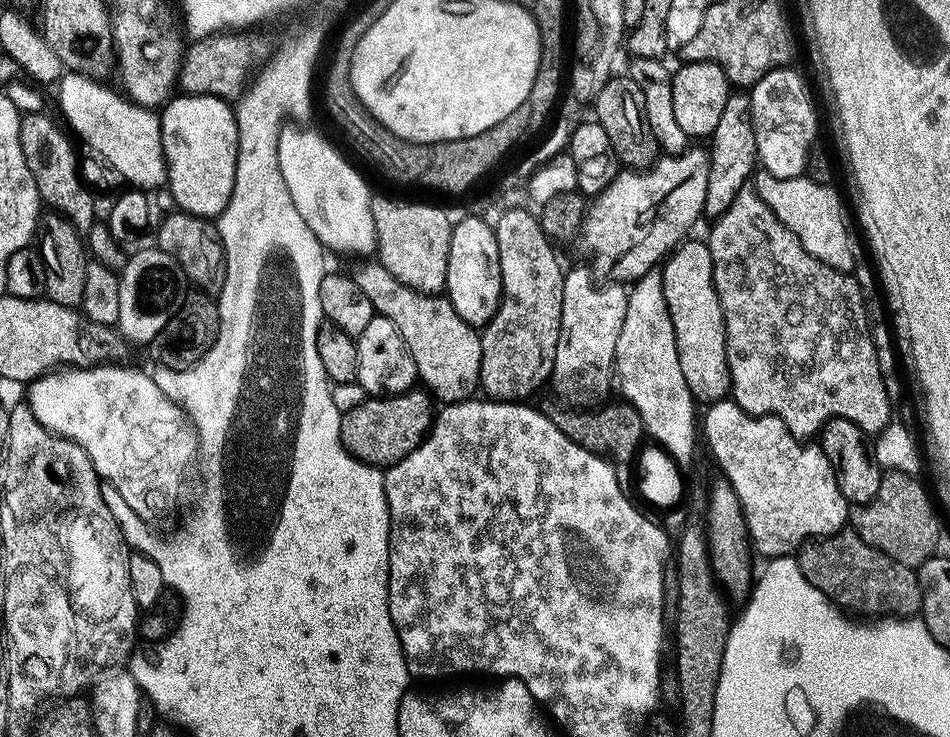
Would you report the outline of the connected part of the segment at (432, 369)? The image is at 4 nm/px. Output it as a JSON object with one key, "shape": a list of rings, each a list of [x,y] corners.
{"shape":[[[384,278],[378,295],[378,312],[398,326],[402,342],[406,342],[410,354],[414,354],[419,383],[441,405],[463,404],[477,395],[482,374],[481,333],[458,318],[458,310],[454,310],[447,298],[440,294],[427,296],[402,282]]]}

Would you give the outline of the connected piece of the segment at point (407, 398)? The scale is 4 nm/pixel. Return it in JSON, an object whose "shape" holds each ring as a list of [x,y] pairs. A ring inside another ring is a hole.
{"shape":[[[413,390],[400,396],[368,398],[356,410],[340,417],[340,441],[356,460],[372,468],[387,470],[410,458],[426,439],[434,423],[434,400],[427,391]]]}

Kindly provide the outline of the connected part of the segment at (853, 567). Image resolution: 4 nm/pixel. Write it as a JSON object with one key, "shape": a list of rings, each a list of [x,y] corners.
{"shape":[[[854,530],[837,532],[834,536],[805,544],[798,553],[798,563],[804,577],[841,609],[853,613],[869,612],[872,618],[916,618],[921,615],[924,591],[919,575],[870,546]]]}

